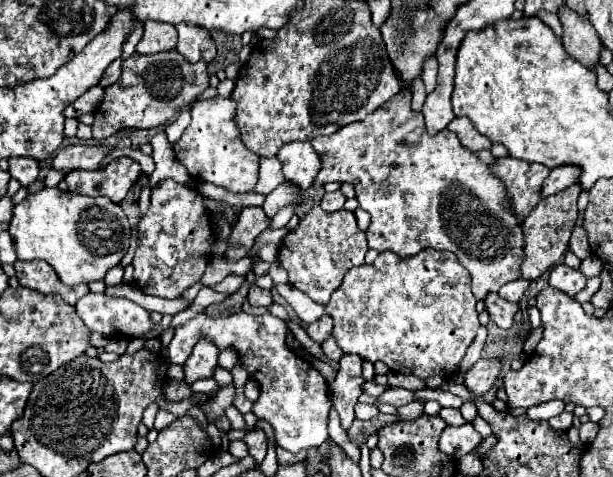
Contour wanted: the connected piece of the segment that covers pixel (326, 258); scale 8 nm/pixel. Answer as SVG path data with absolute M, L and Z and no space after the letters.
M320 206L312 208L298 224L296 230L288 232L288 236L280 242L280 250L278 250L278 262L286 268L290 284L298 290L302 290L304 294L308 294L314 302L318 304L328 304L330 294L342 284L344 274L352 268L352 266L360 266L364 264L364 256L368 252L368 244L366 244L366 234L356 226L356 218L352 212L348 210L338 210L338 212L324 212Z

